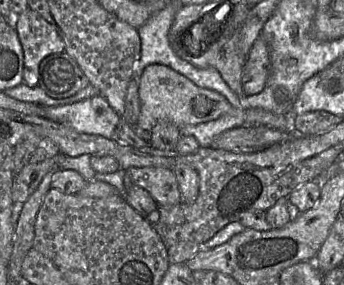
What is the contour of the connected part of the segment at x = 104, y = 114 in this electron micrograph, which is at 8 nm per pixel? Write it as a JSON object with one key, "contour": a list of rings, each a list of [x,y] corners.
{"contour":[[[101,95],[73,104],[43,107],[37,106],[37,108],[41,109],[42,115],[32,114],[32,116],[43,117],[54,122],[66,124],[79,133],[100,135],[108,139],[114,139],[115,130],[122,120],[122,117],[115,112],[106,99]]]}

